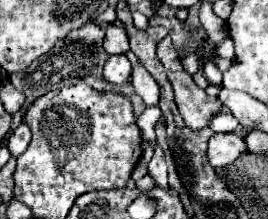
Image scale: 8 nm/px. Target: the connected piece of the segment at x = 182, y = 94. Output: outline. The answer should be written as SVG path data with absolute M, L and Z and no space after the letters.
M164 37L164 41L160 41L158 59L164 65L166 75L174 87L176 105L186 127L190 127L192 131L208 127L212 117L222 109L220 99L206 95L206 91L194 83L192 75L184 71L170 37Z

